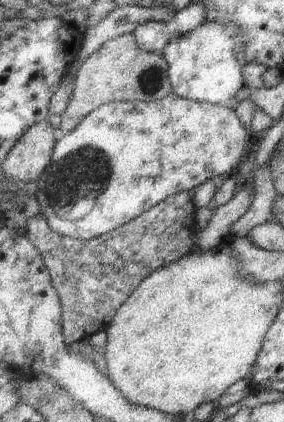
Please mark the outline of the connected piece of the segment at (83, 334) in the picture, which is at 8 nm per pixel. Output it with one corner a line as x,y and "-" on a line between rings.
181,192
163,200
154,208
141,214
132,222
114,229
92,240
80,240
57,233
41,213
28,218
26,236
38,247
46,266
49,268
53,284
57,288
63,307
63,333
68,346
80,340
89,340
98,331
107,331
113,323
118,309
130,298
140,283
159,268
189,255
195,246
197,234
197,204
194,192

